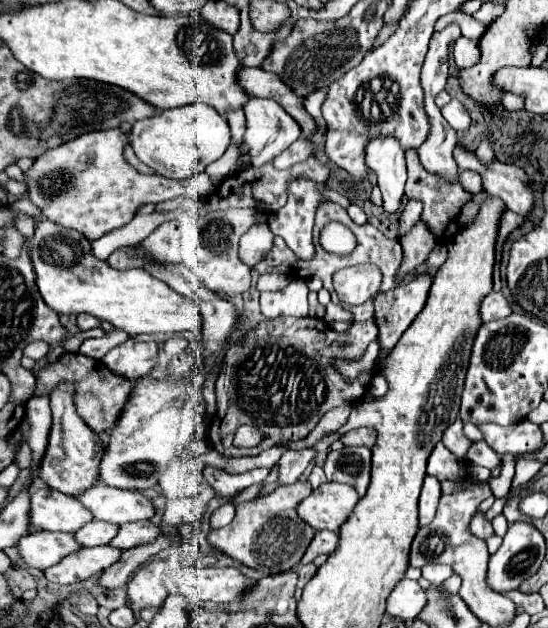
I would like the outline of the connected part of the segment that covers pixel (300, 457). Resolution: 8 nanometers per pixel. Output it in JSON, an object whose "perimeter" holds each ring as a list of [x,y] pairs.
{"perimeter":[[[301,449],[301,451],[287,451],[281,461],[279,461],[279,477],[277,483],[279,485],[293,485],[301,473],[305,471],[305,467],[313,461],[315,451],[313,449]]]}

